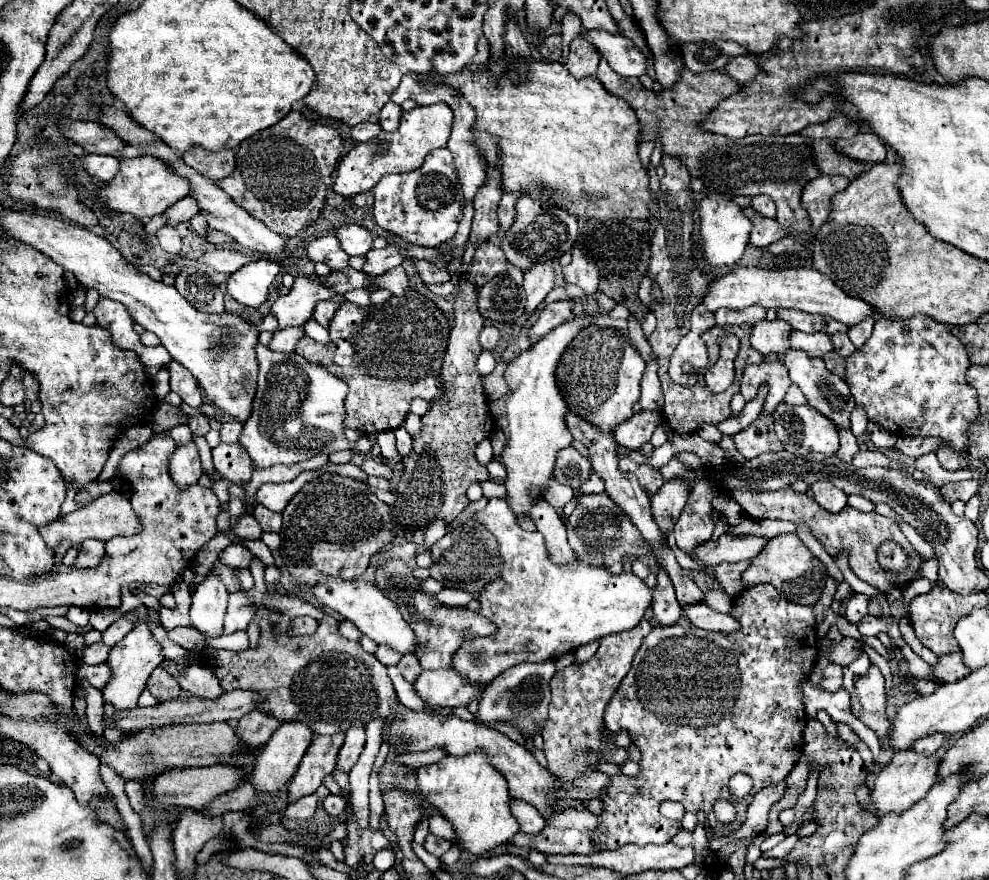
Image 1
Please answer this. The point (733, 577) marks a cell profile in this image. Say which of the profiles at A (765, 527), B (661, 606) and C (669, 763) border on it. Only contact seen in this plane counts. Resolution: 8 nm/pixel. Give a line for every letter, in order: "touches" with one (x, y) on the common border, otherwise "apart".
A: apart
B: apart
C: touches (739, 593)

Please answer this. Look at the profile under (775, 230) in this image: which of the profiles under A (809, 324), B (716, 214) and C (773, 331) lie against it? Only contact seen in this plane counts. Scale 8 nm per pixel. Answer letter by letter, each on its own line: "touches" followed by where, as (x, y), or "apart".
A: apart
B: touches (751, 224)
C: apart

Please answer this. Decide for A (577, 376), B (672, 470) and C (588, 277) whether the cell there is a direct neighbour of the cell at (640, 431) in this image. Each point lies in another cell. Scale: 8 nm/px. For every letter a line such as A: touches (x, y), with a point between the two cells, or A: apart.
A: touches (624, 420)
B: apart
C: apart

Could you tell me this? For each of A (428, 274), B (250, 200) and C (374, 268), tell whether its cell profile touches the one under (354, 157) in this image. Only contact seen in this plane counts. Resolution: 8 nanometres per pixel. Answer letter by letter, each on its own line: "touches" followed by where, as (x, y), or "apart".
A: apart
B: touches (336, 166)
C: apart

